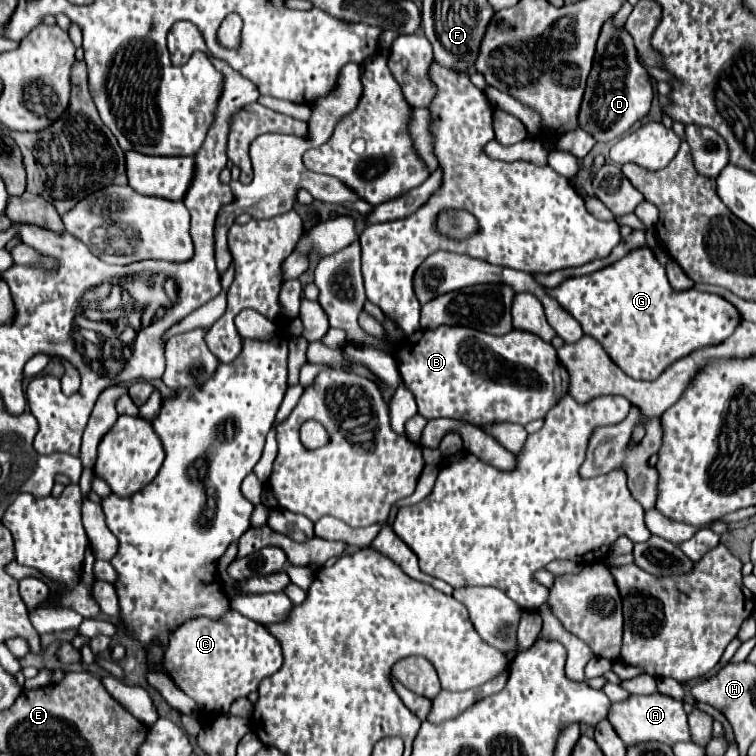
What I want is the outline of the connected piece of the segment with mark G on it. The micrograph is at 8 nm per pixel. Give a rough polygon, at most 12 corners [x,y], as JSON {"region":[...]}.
{"region":[[649,247],[545,291],[629,377],[719,345],[723,297],[673,291]]}

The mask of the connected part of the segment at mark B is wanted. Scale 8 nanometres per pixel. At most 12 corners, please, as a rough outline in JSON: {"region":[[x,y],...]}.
{"region":[[421,329],[395,349],[427,419],[545,419],[569,393],[519,329]]}

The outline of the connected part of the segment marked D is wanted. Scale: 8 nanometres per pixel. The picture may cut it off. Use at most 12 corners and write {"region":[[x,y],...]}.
{"region":[[601,27],[579,125],[611,141],[651,107],[631,33]]}

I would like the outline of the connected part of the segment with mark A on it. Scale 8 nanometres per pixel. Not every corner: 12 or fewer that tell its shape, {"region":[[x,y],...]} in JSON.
{"region":[[631,695],[609,721],[627,747],[689,743],[683,703]]}

